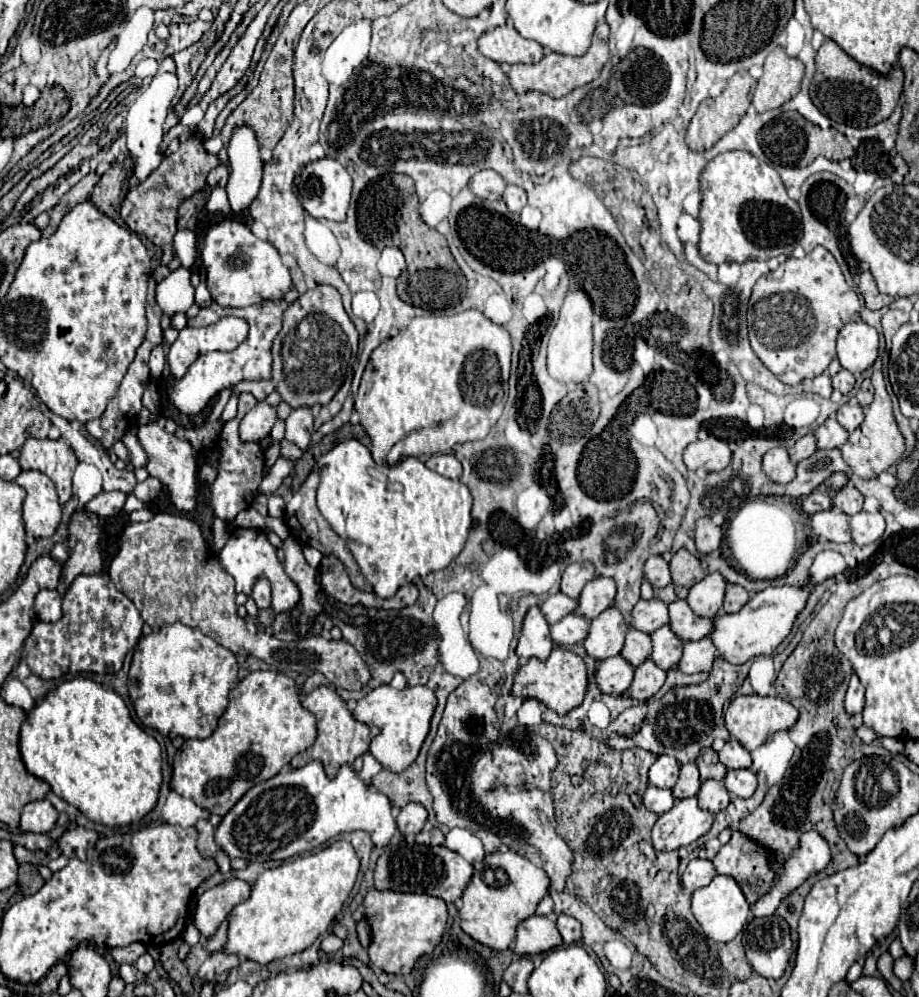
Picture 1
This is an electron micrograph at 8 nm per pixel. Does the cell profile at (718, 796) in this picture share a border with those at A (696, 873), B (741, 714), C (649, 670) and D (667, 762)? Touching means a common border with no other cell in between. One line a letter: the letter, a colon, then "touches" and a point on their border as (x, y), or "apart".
A: apart
B: apart
C: apart
D: apart

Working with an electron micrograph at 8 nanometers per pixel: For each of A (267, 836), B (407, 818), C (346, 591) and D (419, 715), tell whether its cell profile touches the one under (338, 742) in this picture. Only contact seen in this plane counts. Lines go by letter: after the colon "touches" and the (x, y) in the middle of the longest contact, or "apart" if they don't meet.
A: touches (324, 769)
B: apart
C: apart
D: touches (365, 724)

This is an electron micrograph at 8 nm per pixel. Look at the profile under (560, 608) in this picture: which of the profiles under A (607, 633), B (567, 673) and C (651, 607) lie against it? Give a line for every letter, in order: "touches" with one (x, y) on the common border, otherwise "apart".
A: apart
B: apart
C: apart

